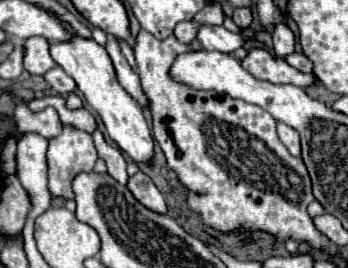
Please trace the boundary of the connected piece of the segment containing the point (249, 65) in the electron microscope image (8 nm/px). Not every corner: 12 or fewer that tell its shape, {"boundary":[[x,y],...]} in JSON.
{"boundary":[[263,48],[249,50],[241,64],[271,84],[313,84],[313,76],[291,68]]}

